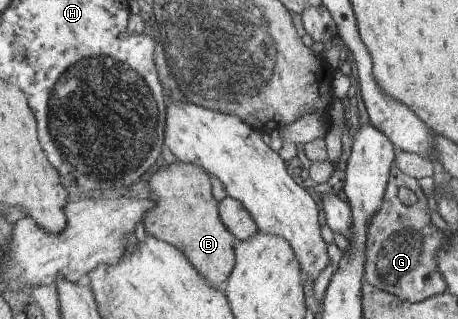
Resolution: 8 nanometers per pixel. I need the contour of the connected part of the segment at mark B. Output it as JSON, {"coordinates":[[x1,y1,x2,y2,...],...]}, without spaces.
{"coordinates":[[176,160,171,165,164,165,153,174,149,180,149,190,151,198,155,201,155,206,151,208,143,220,146,234,157,236,157,238,168,242,179,248,187,258,193,262,193,266,207,278,207,282,215,288,224,288,235,268,235,235,227,228,220,214,220,202,215,200,211,194,211,178,207,170,203,170,197,164,181,162]]}

